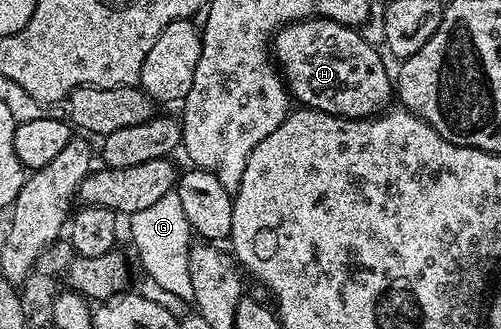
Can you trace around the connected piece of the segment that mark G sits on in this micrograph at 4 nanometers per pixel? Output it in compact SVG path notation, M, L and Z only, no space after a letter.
M170 192L162 195L158 203L153 203L151 207L145 207L143 211L131 214L128 229L132 232L132 245L136 248L136 257L140 260L140 265L144 268L142 271L144 277L149 277L165 291L178 295L179 298L191 303L194 299L194 286L190 279L190 259L188 250L194 244L194 234L190 223L186 219L186 211L182 208L182 199L178 199L176 192Z

